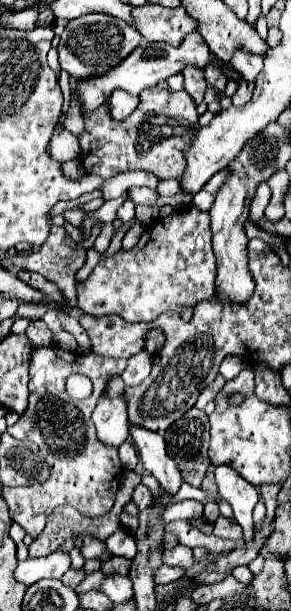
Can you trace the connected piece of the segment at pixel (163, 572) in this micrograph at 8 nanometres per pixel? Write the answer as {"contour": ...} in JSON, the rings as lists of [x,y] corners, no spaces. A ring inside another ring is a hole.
{"contour":[[[160,565],[156,571],[154,571],[154,583],[156,585],[168,585],[168,583],[174,583],[178,579],[182,579],[186,573],[182,567],[170,567],[170,565]]]}

